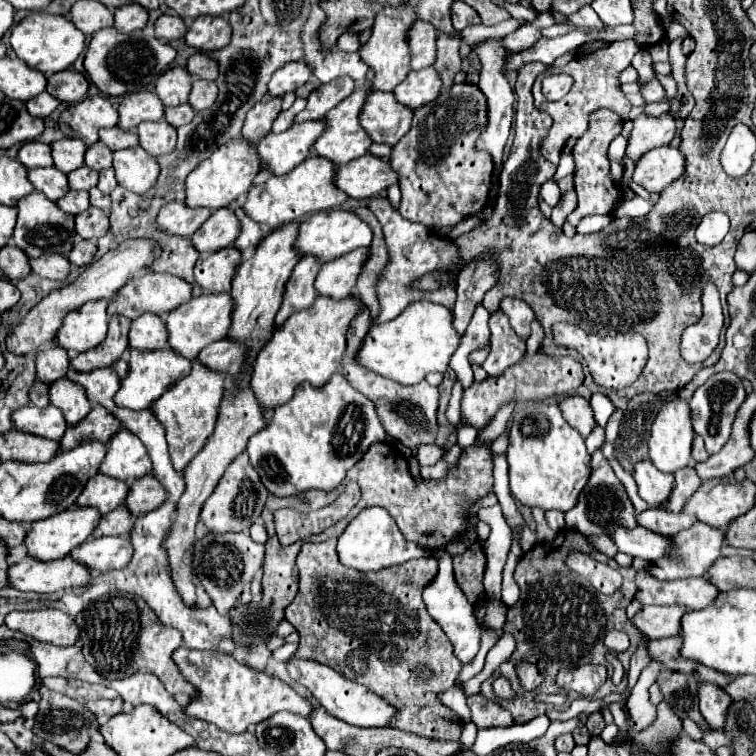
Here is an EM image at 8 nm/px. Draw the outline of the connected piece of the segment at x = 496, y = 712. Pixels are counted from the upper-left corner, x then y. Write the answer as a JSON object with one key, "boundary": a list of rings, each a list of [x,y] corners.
{"boundary":[[[478,695],[468,697],[468,707],[470,707],[470,721],[478,727],[478,729],[486,729],[486,727],[508,727],[512,725],[512,715],[510,711],[502,709],[498,703]]]}

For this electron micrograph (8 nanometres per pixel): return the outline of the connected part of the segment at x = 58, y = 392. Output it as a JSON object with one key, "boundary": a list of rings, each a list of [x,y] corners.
{"boundary":[[[58,379],[50,385],[50,405],[58,407],[62,415],[66,417],[66,425],[80,423],[92,409],[90,401],[86,399],[86,391],[82,391],[78,383],[72,383],[70,379]]]}

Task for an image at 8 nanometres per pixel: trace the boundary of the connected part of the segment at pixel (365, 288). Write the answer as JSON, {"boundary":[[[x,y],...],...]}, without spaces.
{"boundary":[[[352,207],[352,213],[356,213],[362,221],[366,221],[372,227],[374,239],[370,243],[370,257],[366,259],[360,275],[358,275],[358,283],[356,283],[356,295],[360,295],[360,299],[370,307],[372,319],[378,315],[378,301],[376,301],[376,281],[380,271],[386,267],[388,263],[388,251],[386,251],[386,243],[384,243],[384,235],[382,235],[382,227],[378,223],[378,219],[368,211],[368,207]]]}

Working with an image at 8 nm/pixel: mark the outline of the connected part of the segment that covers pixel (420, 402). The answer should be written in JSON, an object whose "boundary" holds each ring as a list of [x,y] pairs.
{"boundary":[[[350,359],[344,361],[342,375],[348,379],[350,385],[354,385],[362,395],[366,395],[374,403],[380,423],[390,437],[398,439],[404,447],[410,447],[410,449],[416,449],[420,443],[434,443],[438,433],[438,423],[436,423],[438,389],[436,387],[432,387],[426,381],[404,387],[398,383],[392,383],[390,379],[382,379],[380,375],[374,375],[364,367],[358,367],[358,363]]]}

